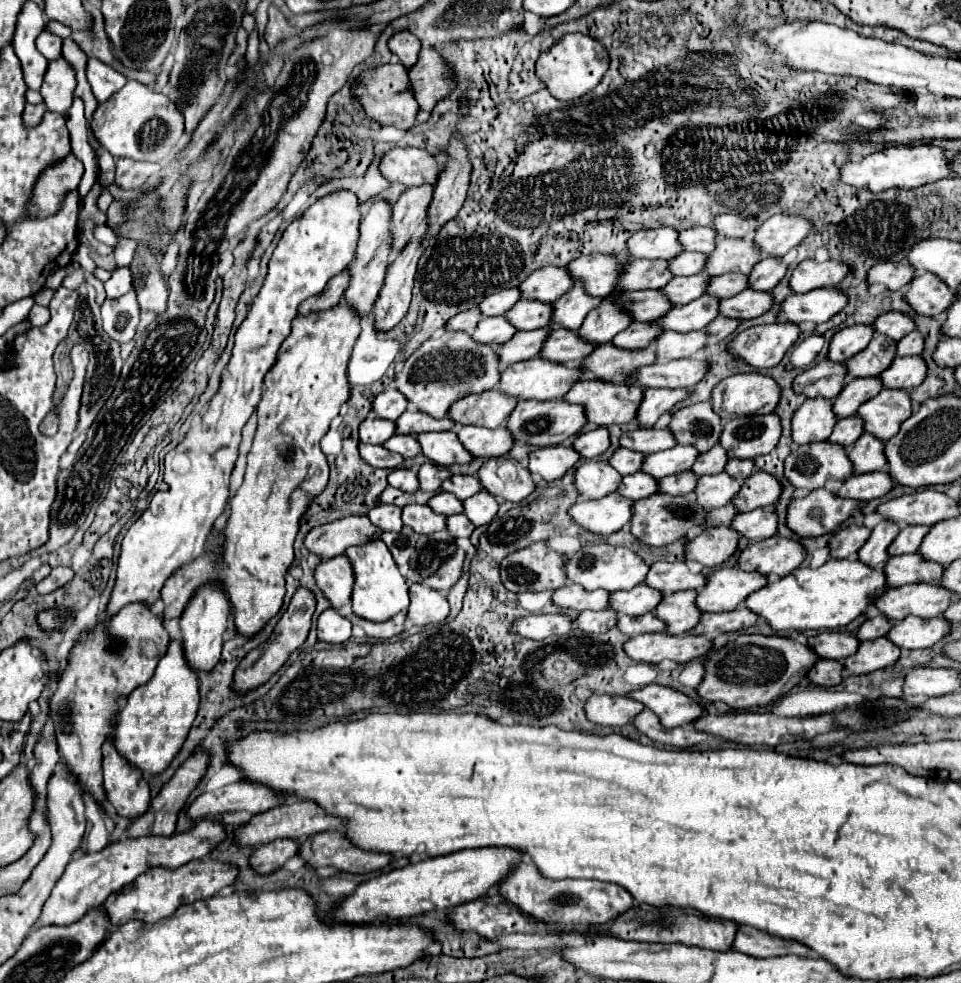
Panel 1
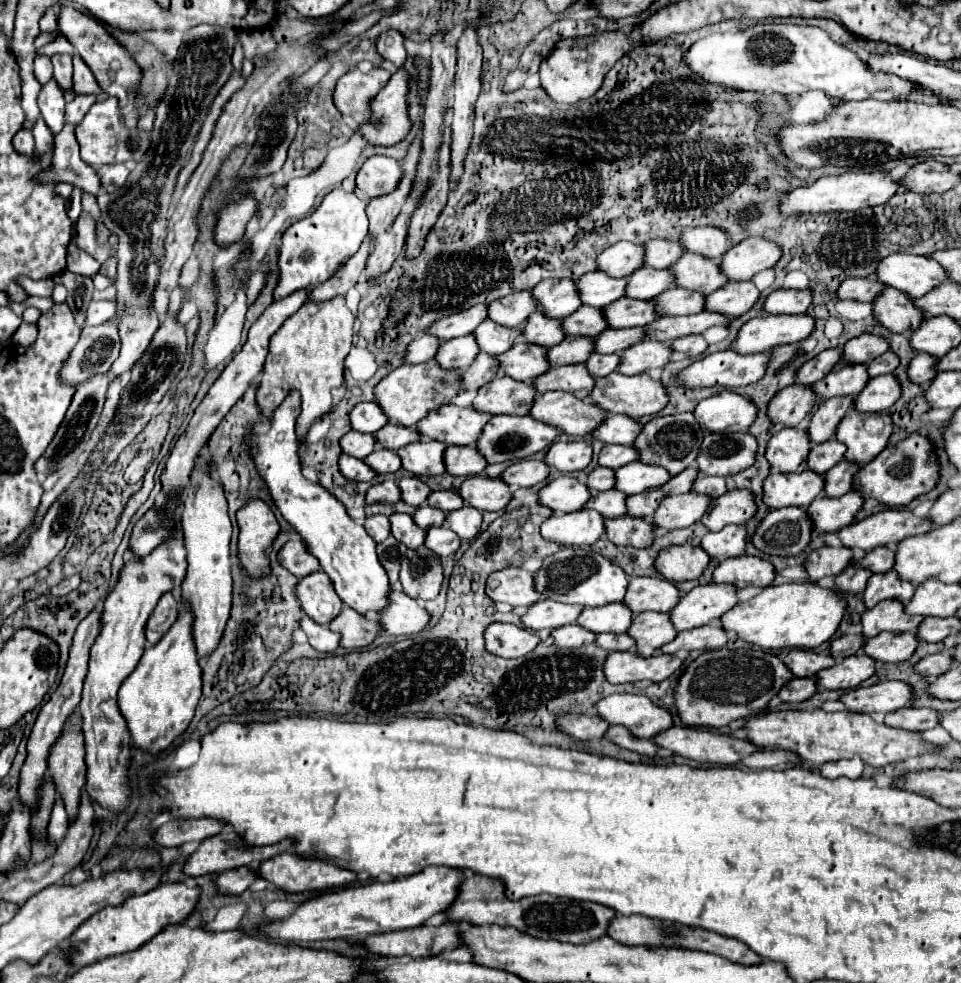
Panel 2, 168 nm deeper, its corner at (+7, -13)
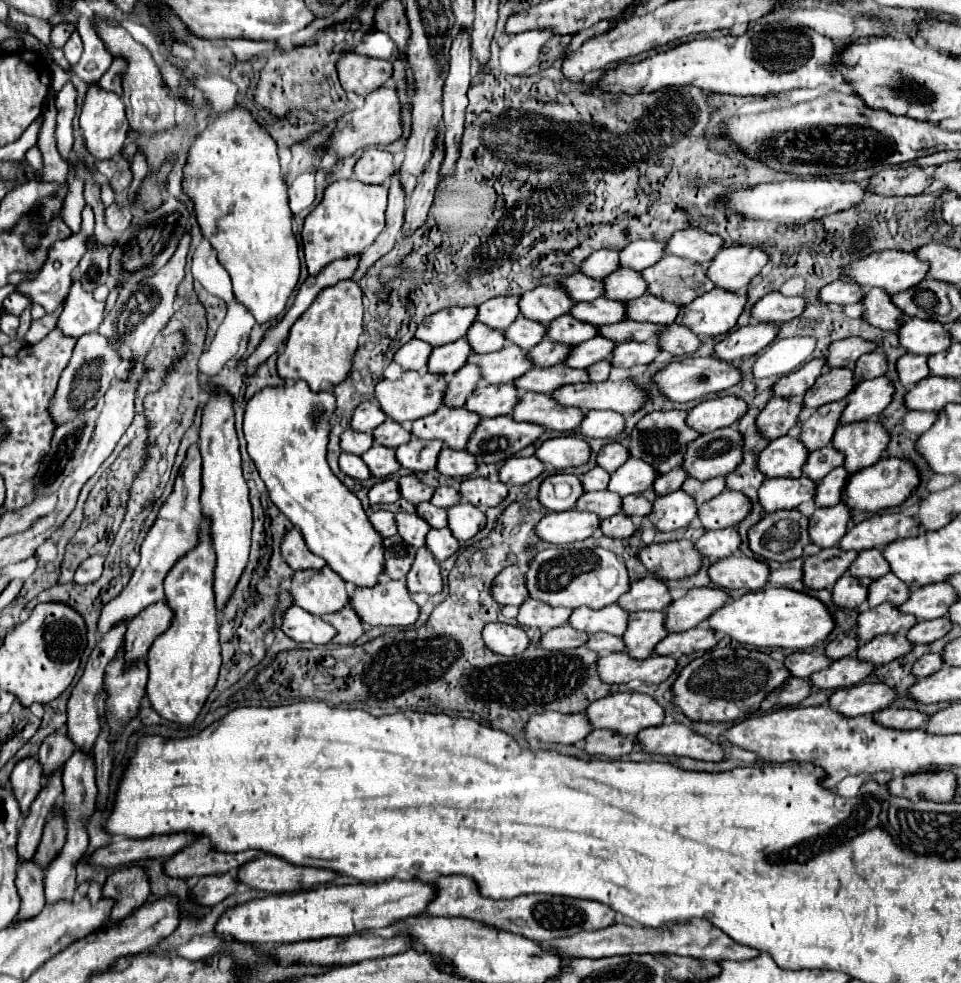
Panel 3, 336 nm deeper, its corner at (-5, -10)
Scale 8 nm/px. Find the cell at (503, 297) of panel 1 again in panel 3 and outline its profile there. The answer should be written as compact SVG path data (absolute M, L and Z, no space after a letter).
M448 307L424 319L416 329L416 339L432 343L434 347L452 343L468 333L472 323L476 323L476 315L476 307Z

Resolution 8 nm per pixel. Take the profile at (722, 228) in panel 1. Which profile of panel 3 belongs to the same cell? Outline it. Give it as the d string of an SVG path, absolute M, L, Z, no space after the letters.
M690 227L676 231L666 243L666 253L680 255L700 265L710 265L716 253L724 247L724 239L716 233L706 233L700 227Z

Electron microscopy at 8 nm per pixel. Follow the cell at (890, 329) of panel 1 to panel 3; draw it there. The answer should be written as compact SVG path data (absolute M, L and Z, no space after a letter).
M848 337L830 345L826 361L828 367L852 367L856 359L860 359L860 355L872 351L876 351L876 343L858 337Z

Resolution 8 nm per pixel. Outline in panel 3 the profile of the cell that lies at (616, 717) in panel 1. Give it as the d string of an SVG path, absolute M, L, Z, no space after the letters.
M546 711L540 715L532 715L526 725L526 739L538 741L538 743L564 743L574 745L580 743L592 733L592 723L588 723L586 713L556 713Z

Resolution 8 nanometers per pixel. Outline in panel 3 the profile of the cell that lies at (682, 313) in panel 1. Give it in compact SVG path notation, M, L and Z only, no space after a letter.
M604 337L588 339L588 341L584 341L572 349L572 355L568 357L566 365L586 369L586 367L610 357L614 347L616 347L616 343L612 343L612 339L604 339Z

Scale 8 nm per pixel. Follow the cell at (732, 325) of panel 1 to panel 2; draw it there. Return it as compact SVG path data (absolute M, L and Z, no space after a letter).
M692 334L692 336L684 336L684 338L672 340L672 350L684 352L688 356L700 356L700 354L704 354L706 348L708 348L708 344L700 334L698 336Z

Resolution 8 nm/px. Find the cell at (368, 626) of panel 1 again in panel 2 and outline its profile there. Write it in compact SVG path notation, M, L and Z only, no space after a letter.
M344 608L338 618L328 624L328 628L340 634L342 648L364 648L380 636L380 622L376 622L376 614L364 616L352 608Z

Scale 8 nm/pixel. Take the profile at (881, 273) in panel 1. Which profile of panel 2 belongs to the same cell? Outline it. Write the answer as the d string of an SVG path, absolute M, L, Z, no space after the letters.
M848 278L836 290L838 300L858 300L858 302L872 302L876 294L882 292L882 284L878 280L866 278Z

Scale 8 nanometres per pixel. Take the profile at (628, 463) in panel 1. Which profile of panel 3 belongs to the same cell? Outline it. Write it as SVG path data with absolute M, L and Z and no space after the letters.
M594 467L582 477L584 491L602 491L608 487L608 481L610 481L610 473L604 471L602 467Z

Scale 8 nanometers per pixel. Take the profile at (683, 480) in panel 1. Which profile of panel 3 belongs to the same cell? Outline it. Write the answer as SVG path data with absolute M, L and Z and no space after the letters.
M648 489L644 493L636 493L636 495L626 495L624 497L624 513L628 517L646 517L652 513L654 501L656 501L654 489Z

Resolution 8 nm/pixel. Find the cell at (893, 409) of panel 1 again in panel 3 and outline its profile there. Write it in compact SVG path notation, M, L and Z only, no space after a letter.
M856 421L844 423L836 429L832 445L844 453L848 473L856 473L874 465L890 443L890 433L880 421Z

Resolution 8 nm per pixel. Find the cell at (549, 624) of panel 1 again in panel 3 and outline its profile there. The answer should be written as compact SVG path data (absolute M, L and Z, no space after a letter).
M488 623L482 631L484 643L488 649L500 653L500 655L518 655L528 649L530 639L526 631L518 625L508 623Z

